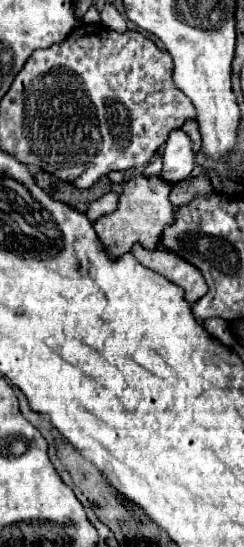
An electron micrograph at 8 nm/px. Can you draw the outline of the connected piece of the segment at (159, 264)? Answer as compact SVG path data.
M134 244L130 252L142 266L162 274L166 280L180 286L184 290L184 300L188 300L188 304L194 304L208 292L208 286L202 274L192 264L178 258L176 254L164 252L160 248L144 250L140 244Z

